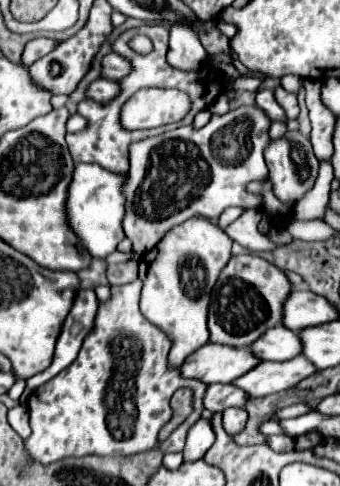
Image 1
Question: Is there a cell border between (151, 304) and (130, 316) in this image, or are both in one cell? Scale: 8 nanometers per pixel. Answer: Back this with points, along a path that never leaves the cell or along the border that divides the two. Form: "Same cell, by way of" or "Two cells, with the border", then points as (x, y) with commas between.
Two cells, with the border (139, 279), (143, 282), (139, 303), (141, 313), (148, 322), (162, 330), (170, 339), (169, 363), (173, 367), (181, 367)

